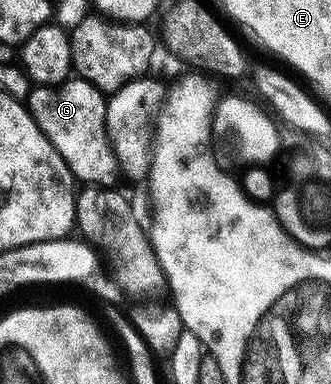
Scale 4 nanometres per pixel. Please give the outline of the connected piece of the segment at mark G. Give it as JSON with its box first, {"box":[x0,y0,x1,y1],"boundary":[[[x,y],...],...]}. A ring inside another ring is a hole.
{"box":[25,76,120,186],"boundary":[[[72,76],[60,86],[35,86],[25,99],[25,105],[37,128],[45,132],[49,144],[61,152],[71,175],[89,186],[110,186],[120,181],[119,161],[107,135],[105,116],[107,98],[84,78]]]}

